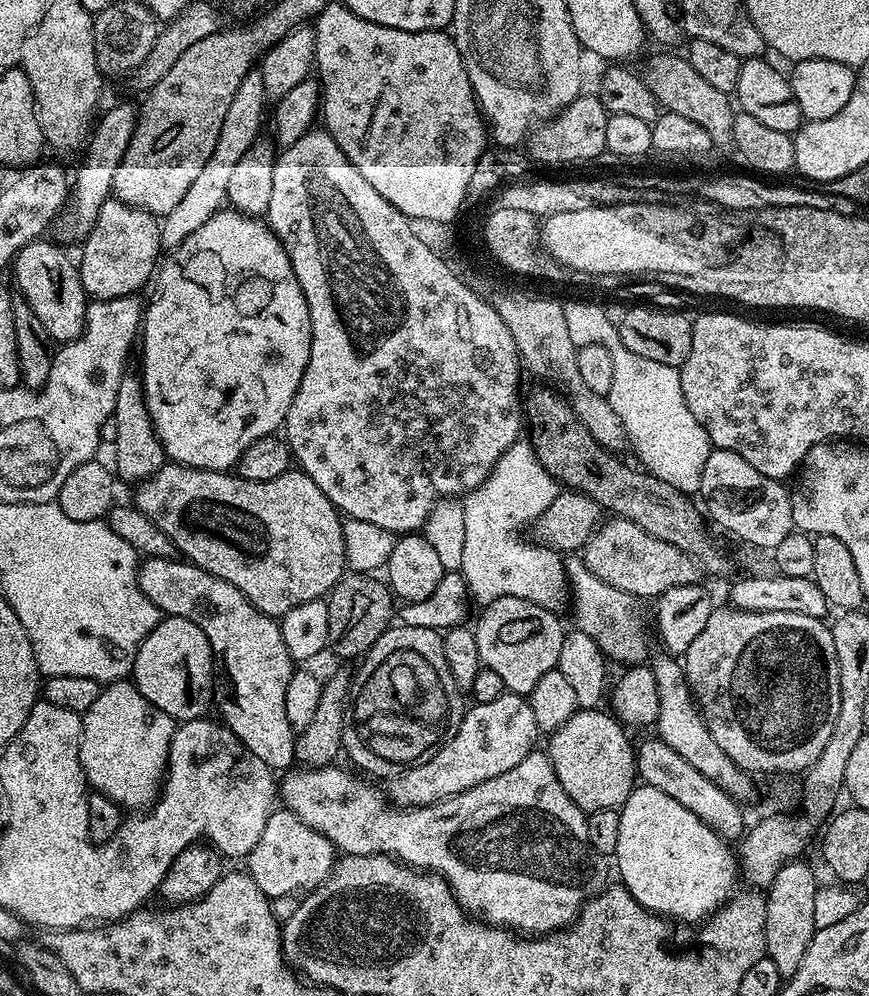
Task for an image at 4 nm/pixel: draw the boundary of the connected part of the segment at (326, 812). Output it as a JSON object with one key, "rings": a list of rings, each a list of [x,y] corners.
{"rings":[[[533,750],[514,766],[514,770],[490,778],[490,782],[470,786],[470,790],[462,794],[417,808],[393,806],[381,789],[380,793],[376,788],[367,788],[336,767],[300,766],[285,771],[284,780],[282,776],[278,784],[279,803],[306,822],[310,830],[318,830],[337,853],[395,856],[421,872],[435,872],[451,886],[464,911],[486,924],[517,934],[547,936],[549,932],[569,927],[585,904],[604,891],[609,883],[609,861],[590,846],[590,834],[586,831],[588,817],[572,801],[570,794],[562,790],[562,782],[558,782],[558,774],[554,774],[547,751]]]}

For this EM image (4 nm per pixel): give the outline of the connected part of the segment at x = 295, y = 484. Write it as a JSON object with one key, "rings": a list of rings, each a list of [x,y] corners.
{"rings":[[[165,462],[153,476],[139,481],[134,491],[134,507],[156,523],[183,559],[242,590],[244,597],[267,616],[279,618],[292,608],[327,597],[346,574],[345,521],[330,498],[302,471],[286,471],[270,482],[250,482],[231,471],[211,472]]]}

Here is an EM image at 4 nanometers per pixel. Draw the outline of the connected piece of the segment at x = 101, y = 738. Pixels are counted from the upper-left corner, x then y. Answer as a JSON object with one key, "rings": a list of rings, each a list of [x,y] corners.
{"rings":[[[127,679],[101,687],[98,699],[80,721],[80,761],[92,792],[101,792],[121,809],[148,810],[166,779],[168,751],[177,721],[152,705]]]}

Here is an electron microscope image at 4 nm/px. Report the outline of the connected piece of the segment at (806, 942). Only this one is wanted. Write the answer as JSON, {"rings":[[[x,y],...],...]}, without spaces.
{"rings":[[[804,862],[784,865],[766,889],[766,954],[778,966],[781,978],[790,977],[798,970],[817,929],[814,906],[818,882],[811,866],[800,863]]]}

